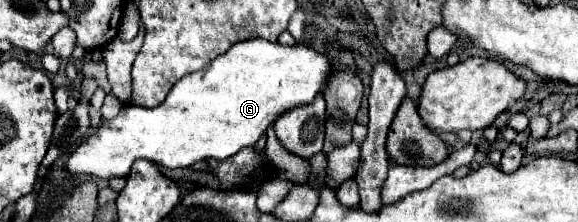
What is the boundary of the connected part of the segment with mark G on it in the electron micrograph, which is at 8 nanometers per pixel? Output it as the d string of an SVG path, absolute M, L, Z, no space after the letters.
M262 38L242 40L240 44L234 44L226 54L212 60L212 64L204 66L200 72L192 72L190 76L184 76L180 82L176 82L160 106L144 108L128 104L122 106L114 118L102 118L98 128L94 128L68 156L64 168L68 174L92 174L102 180L110 180L116 176L126 178L132 162L138 158L162 164L164 168L190 168L194 162L206 158L224 160L228 156L234 156L240 148L254 146L266 132L266 128L288 108L312 102L318 92L324 92L328 76L328 56L314 52L304 44L282 46L278 42L268 42Z

